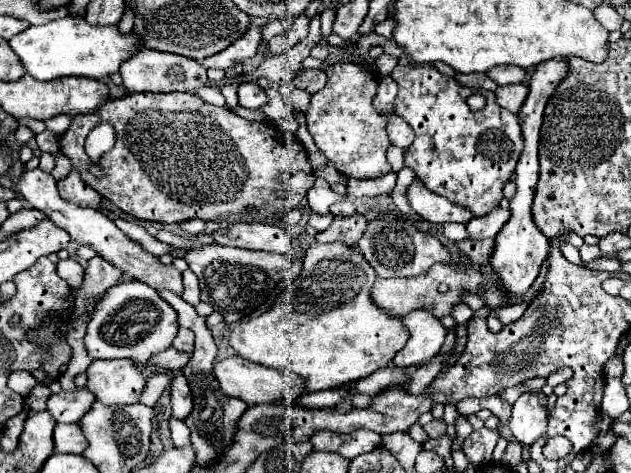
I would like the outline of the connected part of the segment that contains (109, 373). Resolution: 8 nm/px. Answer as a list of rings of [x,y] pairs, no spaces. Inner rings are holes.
[[[112,359],[112,361],[92,361],[86,369],[88,381],[86,389],[94,393],[94,399],[106,405],[134,405],[140,403],[140,395],[146,389],[146,377],[136,369],[132,359]]]

